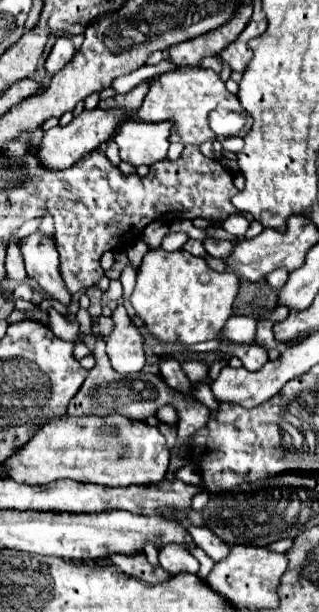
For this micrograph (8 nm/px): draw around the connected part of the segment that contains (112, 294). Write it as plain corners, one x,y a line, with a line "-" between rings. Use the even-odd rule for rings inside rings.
111,280
108,290
102,296
102,307
108,307
110,300
118,300
122,297
123,288
119,280

